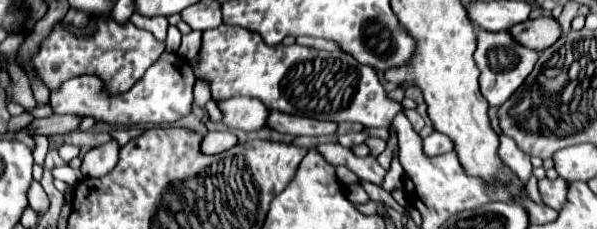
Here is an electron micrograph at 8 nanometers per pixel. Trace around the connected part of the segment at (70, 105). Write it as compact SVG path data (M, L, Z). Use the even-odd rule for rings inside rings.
M162 53L160 59L148 67L144 79L136 83L128 93L124 95L104 95L104 83L100 79L84 75L80 79L70 79L60 87L60 91L54 91L50 95L50 105L54 107L54 115L90 115L96 121L116 123L116 125L138 125L138 123L174 123L180 117L188 115L192 109L192 85L194 85L194 71L188 65L186 59L172 53Z

